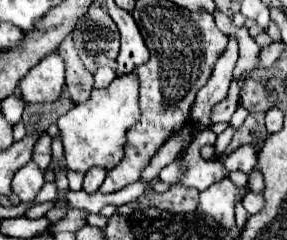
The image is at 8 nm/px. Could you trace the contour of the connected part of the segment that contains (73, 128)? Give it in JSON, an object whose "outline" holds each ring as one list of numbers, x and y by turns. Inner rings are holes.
{"outline":[[135,74,117,76,103,90,95,88,87,102,73,106,67,114,63,114,57,120,69,170,81,174,91,170,93,166,113,170,123,158,125,132,137,120,139,120,139,80,135,80]]}

